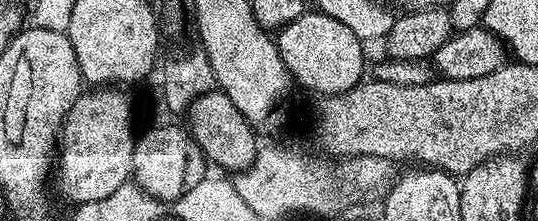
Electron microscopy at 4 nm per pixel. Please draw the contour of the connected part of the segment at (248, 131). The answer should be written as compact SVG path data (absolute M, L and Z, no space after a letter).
M216 87L193 101L188 110L189 117L188 130L211 166L219 165L227 169L222 171L235 175L248 168L256 159L260 141L254 138L255 126L251 125L250 120L236 107L236 103L232 103L232 99L228 99L228 95L224 95L221 89Z

